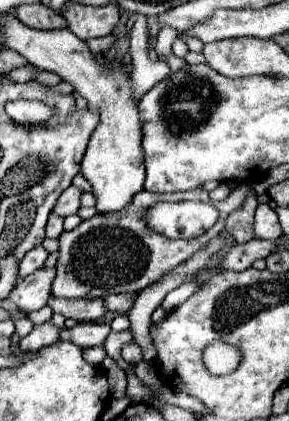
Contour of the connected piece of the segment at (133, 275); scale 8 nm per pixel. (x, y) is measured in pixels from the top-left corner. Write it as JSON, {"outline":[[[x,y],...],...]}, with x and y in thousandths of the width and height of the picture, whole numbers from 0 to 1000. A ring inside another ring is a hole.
{"outline":[[[834,439],[813,449],[779,477],[730,477],[716,454],[668,449],[640,458],[578,458],[543,463],[516,454],[488,454],[467,463],[460,482],[433,492],[433,501],[329,511],[301,525],[280,525],[253,549],[218,549],[204,563],[204,620],[197,653],[176,677],[176,701],[190,705],[273,705],[273,710],[329,710],[384,696],[460,696],[488,691],[509,677],[550,667],[578,644],[654,615],[675,596],[689,596],[730,563],[758,558],[779,544],[779,520],[799,501],[827,496],[848,463],[869,454],[869,439]],[[550,477],[702,477],[744,487],[758,501],[751,530],[702,558],[668,568],[585,568],[536,549],[516,549],[495,506]]]}

